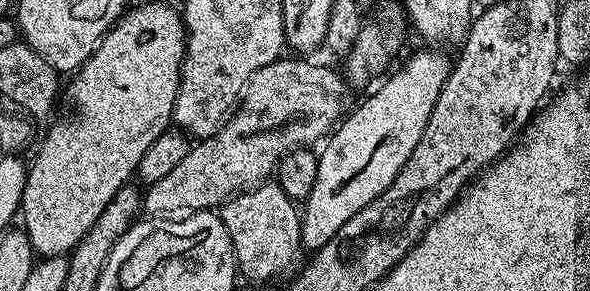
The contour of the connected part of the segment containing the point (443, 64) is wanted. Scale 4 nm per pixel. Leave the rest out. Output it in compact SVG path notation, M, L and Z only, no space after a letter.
M422 49L426 50L416 51L394 75L391 73L385 79L387 82L375 94L368 95L355 110L353 107L325 139L323 150L318 154L316 184L312 184L312 192L300 210L303 251L319 250L340 232L340 224L348 224L360 208L368 208L368 204L396 180L400 168L404 168L408 156L412 156L412 148L420 144L424 124L428 124L428 116L432 116L432 108L452 65L441 49Z

